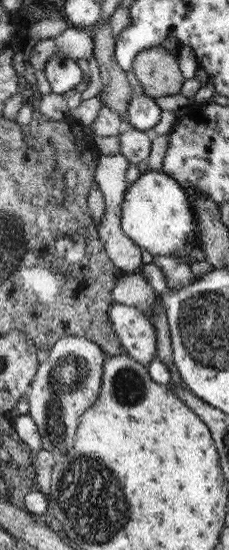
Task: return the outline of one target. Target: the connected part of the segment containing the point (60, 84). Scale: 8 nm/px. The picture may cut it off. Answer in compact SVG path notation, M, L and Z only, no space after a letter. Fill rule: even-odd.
M59 52L55 58L49 60L45 72L53 85L54 93L63 95L65 92L69 92L71 88L78 91L81 89L83 81L81 70L76 61L65 58Z

